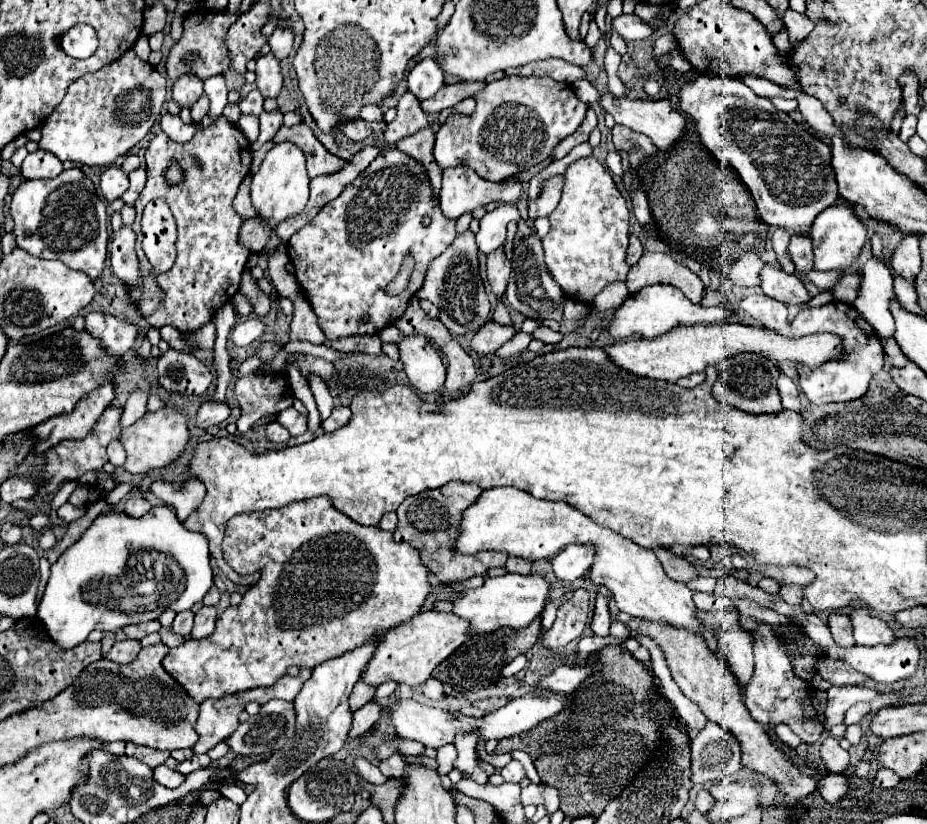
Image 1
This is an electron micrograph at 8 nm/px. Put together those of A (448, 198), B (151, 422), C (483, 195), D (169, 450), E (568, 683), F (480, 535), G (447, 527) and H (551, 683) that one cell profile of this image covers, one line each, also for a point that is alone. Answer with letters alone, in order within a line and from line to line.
A C
B D
E H
F
G

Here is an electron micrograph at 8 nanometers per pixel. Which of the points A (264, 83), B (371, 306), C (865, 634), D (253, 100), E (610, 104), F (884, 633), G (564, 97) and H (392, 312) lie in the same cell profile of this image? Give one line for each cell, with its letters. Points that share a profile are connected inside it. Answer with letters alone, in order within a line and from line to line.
A
B H
C F
D
E
G

